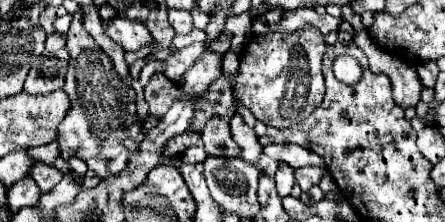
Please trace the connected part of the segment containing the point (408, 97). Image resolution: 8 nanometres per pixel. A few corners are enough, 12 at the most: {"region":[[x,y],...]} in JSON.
{"region":[[368,32],[354,42],[372,72],[388,74],[402,110],[420,102],[424,86],[412,60],[380,52]]}

